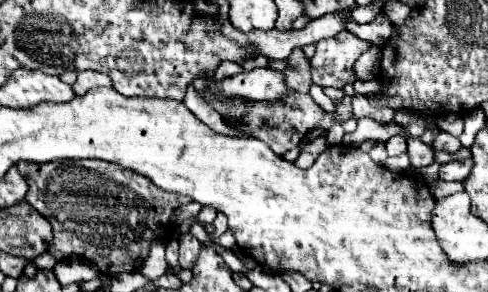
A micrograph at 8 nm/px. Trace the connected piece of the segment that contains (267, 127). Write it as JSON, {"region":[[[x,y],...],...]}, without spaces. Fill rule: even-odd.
{"region":[[[290,92],[287,96],[273,101],[255,102],[251,106],[249,112],[237,116],[237,118],[223,118],[227,122],[227,126],[237,128],[239,132],[245,132],[249,136],[259,138],[261,142],[265,142],[277,156],[283,156],[285,152],[293,150],[309,132],[321,128],[321,130],[329,130],[331,124],[335,122],[345,122],[353,118],[351,112],[351,98],[343,98],[337,106],[335,112],[329,114],[323,108],[319,108],[313,98],[309,94],[301,94],[298,92]],[[285,102],[299,102],[299,106],[287,106]]]}

